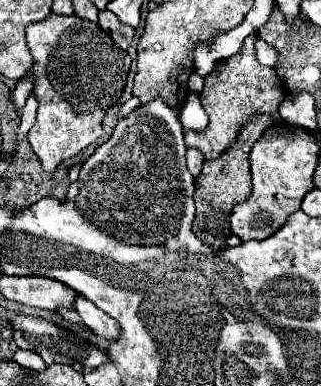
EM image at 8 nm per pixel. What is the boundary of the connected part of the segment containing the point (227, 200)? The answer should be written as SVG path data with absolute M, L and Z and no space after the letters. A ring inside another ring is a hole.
M257 115L253 119L249 119L239 135L237 141L217 159L213 161L205 161L201 175L195 179L195 207L197 207L197 215L193 221L193 233L211 249L221 249L223 241L227 235L231 235L229 229L229 213L233 209L233 205L245 201L251 193L251 171L249 171L249 153L251 147L255 145L255 141L265 133L267 127L273 125L273 117L271 115Z

